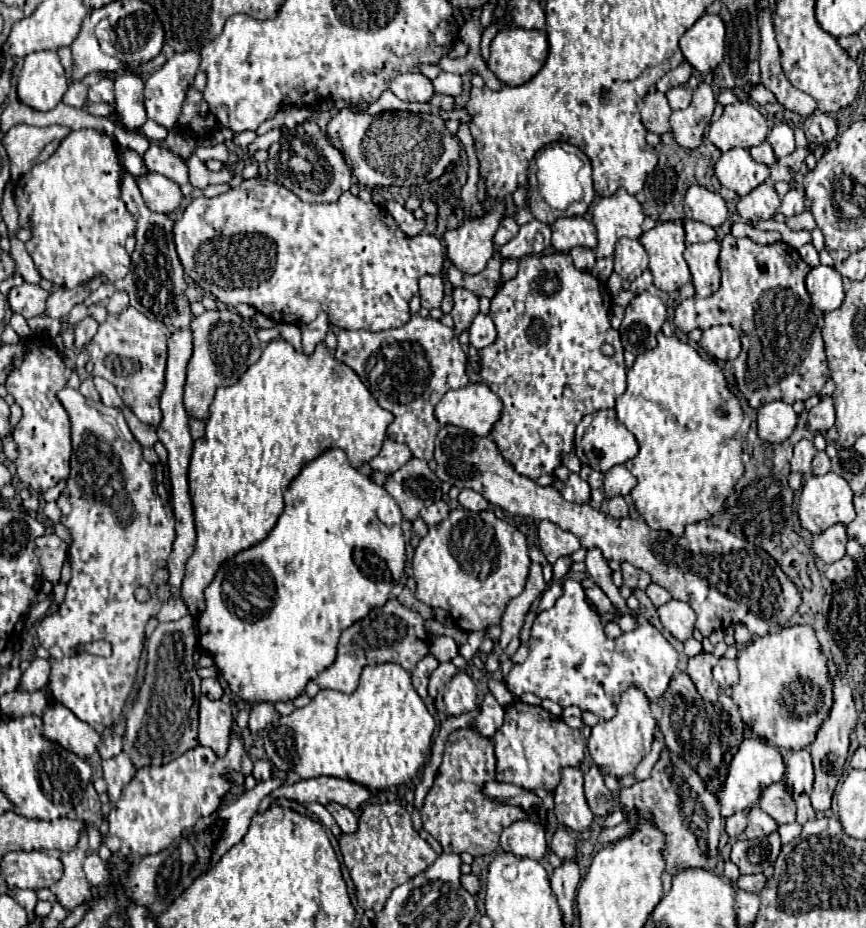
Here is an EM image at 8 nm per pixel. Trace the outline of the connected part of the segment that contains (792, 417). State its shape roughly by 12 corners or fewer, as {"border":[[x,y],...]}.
{"border":[[783,400],[757,412],[759,438],[775,444],[795,430],[797,414]]}

